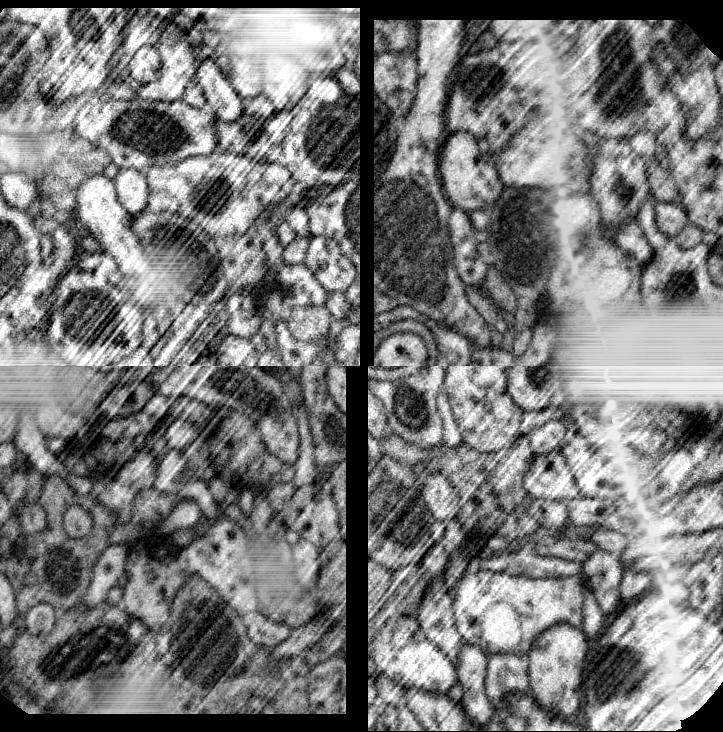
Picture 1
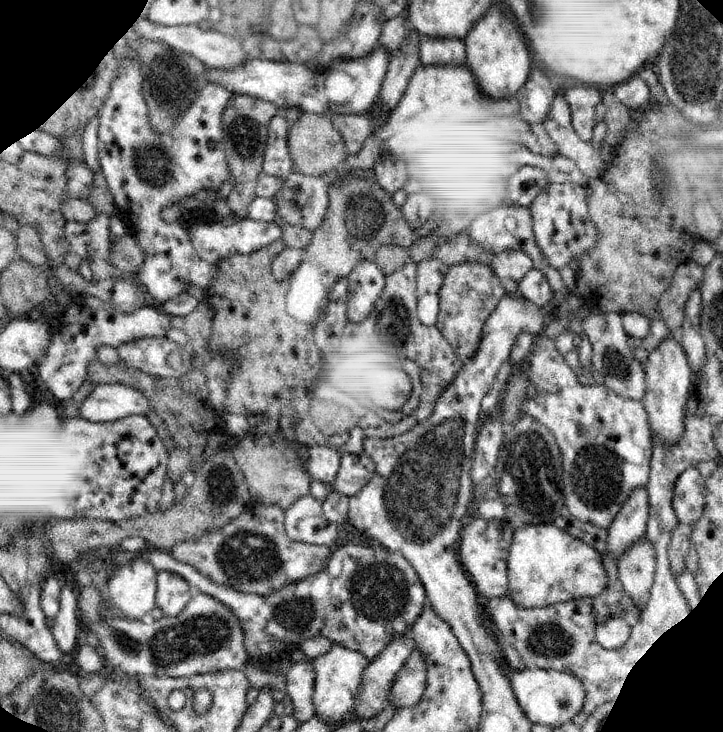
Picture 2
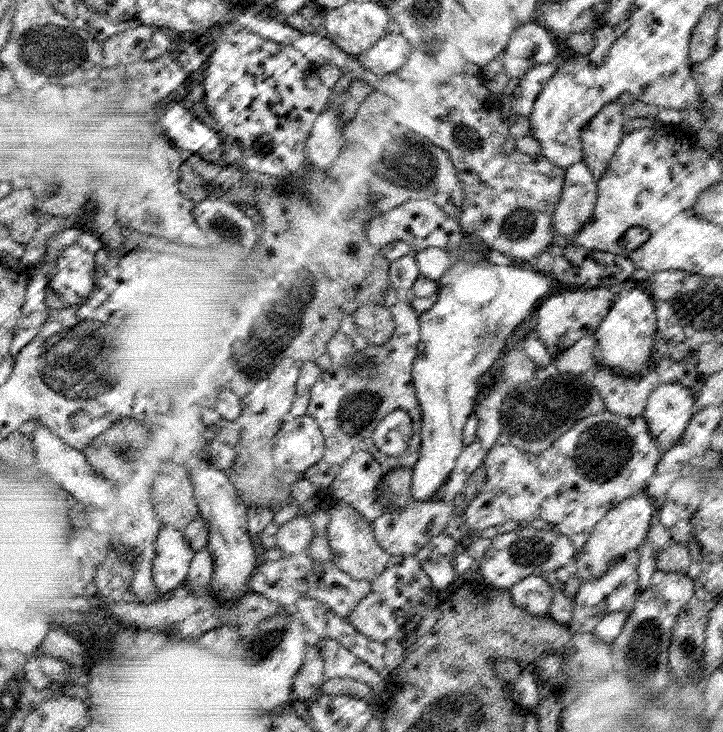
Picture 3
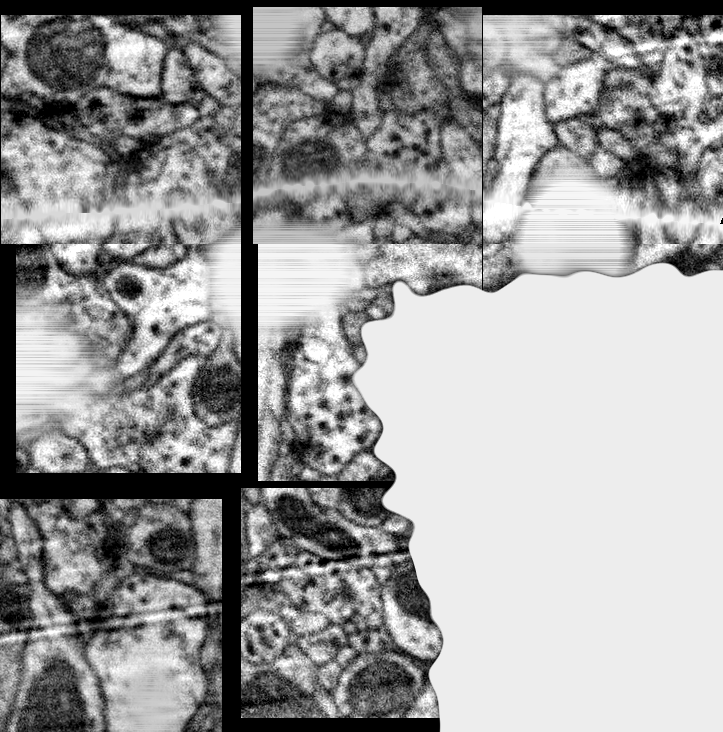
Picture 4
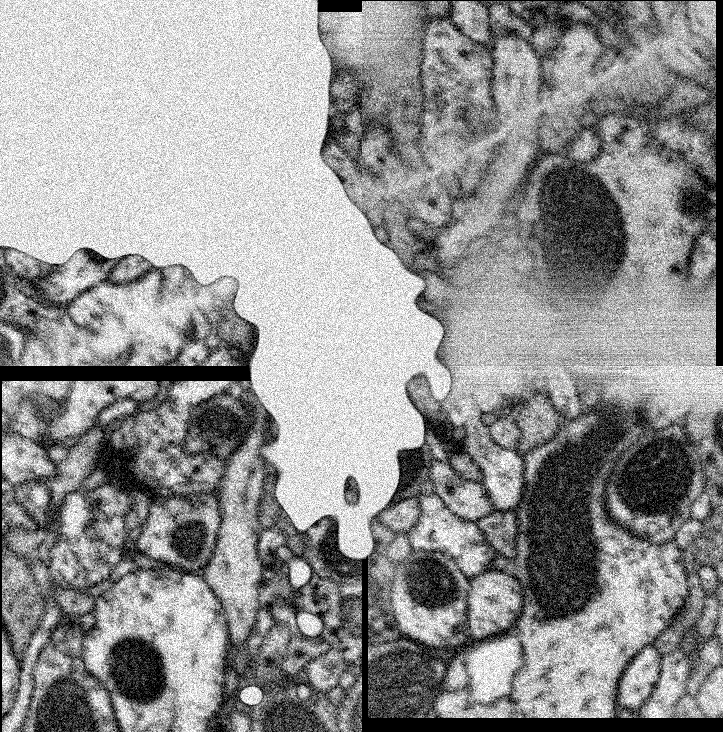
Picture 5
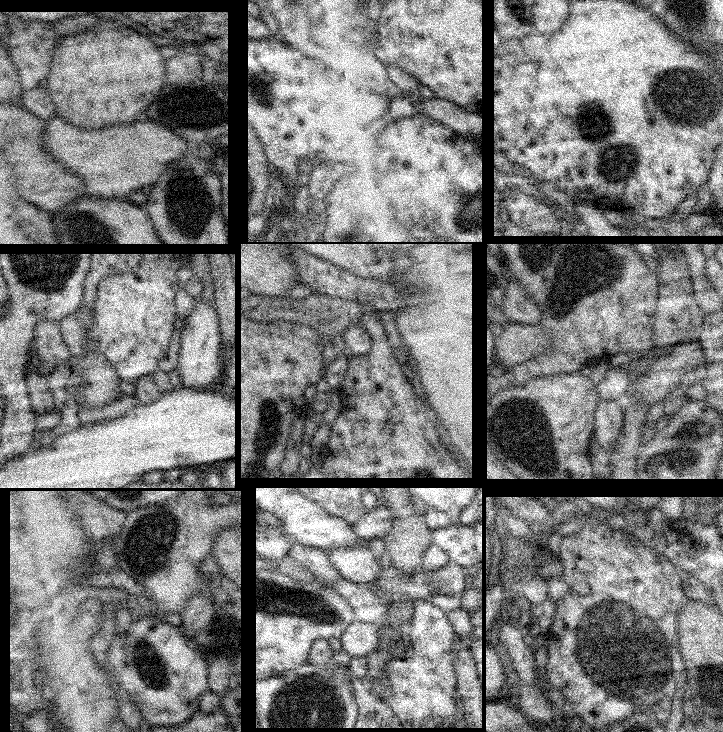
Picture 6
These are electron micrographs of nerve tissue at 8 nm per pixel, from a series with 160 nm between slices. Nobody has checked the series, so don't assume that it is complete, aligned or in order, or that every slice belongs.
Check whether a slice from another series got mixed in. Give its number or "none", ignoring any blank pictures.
6

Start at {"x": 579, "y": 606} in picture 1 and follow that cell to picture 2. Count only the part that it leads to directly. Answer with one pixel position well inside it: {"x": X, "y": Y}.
{"x": 440, "y": 99}

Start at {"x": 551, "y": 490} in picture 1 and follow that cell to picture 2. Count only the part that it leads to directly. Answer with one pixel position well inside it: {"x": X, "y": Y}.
{"x": 505, "y": 226}

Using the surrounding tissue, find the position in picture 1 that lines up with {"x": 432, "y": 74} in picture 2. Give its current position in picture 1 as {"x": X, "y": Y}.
{"x": 486, "y": 630}

